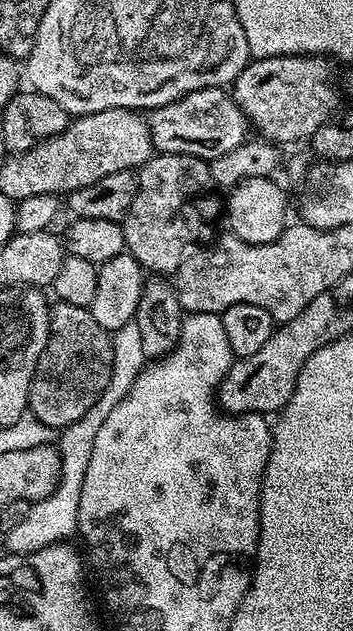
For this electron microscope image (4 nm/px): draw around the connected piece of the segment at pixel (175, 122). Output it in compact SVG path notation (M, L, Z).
M226 88L193 91L173 103L150 110L151 141L160 153L200 157L210 163L248 140L249 122Z

